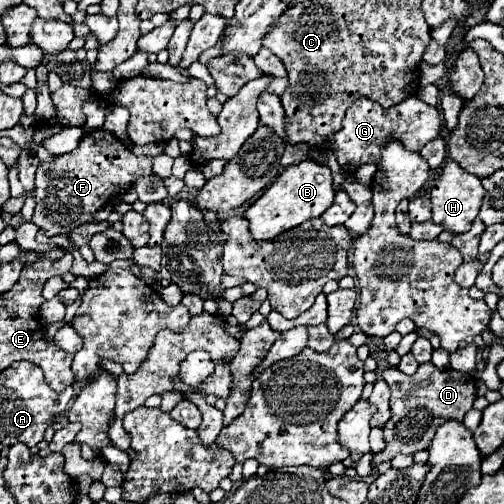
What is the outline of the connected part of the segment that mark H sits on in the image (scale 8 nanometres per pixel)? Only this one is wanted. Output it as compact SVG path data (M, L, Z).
M448 160L430 190L432 222L442 226L444 230L450 230L452 234L462 234L470 230L470 224L478 216L478 210L482 206L482 196L484 196L484 188L480 184L480 178L474 174L468 174L456 162Z

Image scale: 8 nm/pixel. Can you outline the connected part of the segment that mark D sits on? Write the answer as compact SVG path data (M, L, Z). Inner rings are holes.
M432 362L420 364L414 376L406 376L398 368L388 368L382 378L392 388L390 410L392 418L384 424L384 442L386 448L372 458L372 468L382 462L390 462L398 454L416 454L426 450L440 424L448 420L462 422L464 414L472 408L476 400L476 382L470 374L460 374L456 370L436 370Z

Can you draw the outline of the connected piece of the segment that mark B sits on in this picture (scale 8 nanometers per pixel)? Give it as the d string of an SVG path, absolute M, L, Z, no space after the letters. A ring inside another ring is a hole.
M308 158L308 160L302 160L300 164L288 166L276 178L276 182L246 210L252 238L254 240L272 240L284 230L300 226L302 222L306 222L310 218L322 216L322 212L326 208L330 208L332 200L334 200L332 174L326 164L320 164L320 162Z

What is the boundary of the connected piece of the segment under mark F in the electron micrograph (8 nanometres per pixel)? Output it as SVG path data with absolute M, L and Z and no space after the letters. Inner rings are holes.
M106 130L88 132L70 154L52 156L50 162L42 162L36 170L34 200L36 212L32 222L48 236L68 234L72 228L94 222L96 212L132 188L132 184L152 174L152 162L148 156L132 154L114 134Z

